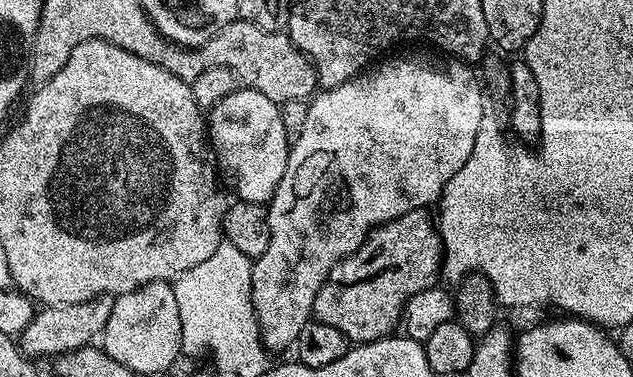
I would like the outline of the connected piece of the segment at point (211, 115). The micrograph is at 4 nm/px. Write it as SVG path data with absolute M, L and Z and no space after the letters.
M237 87L206 114L205 124L209 138L209 149L217 162L217 169L224 178L231 180L235 188L234 196L240 201L263 205L270 202L277 191L277 183L281 183L281 175L285 175L289 139L285 135L285 127L281 123L279 106L265 99L261 91L253 91L246 87Z

